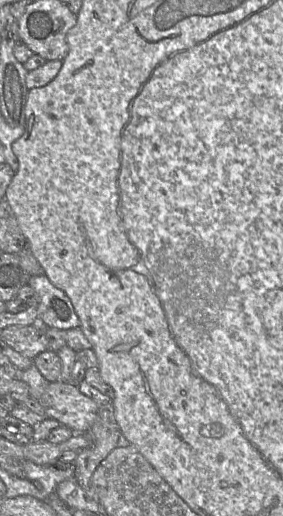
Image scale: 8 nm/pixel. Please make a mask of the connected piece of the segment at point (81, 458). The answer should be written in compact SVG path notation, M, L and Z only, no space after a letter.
M81 382L79 390L98 405L96 420L87 431L90 446L83 449L75 461L75 479L84 488L90 488L91 477L99 464L117 447L121 429L115 418L113 400L92 387Z

